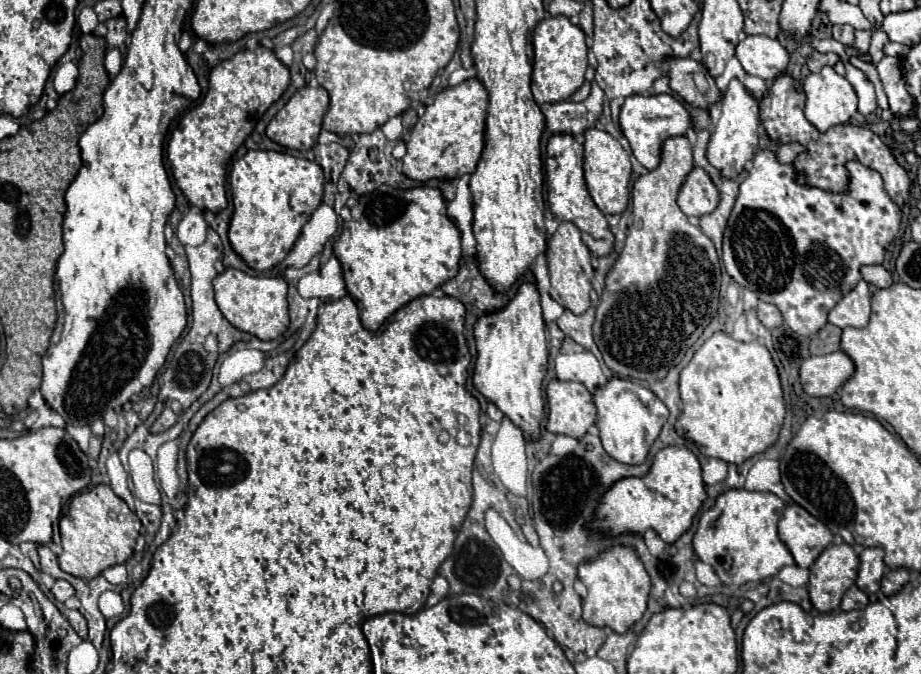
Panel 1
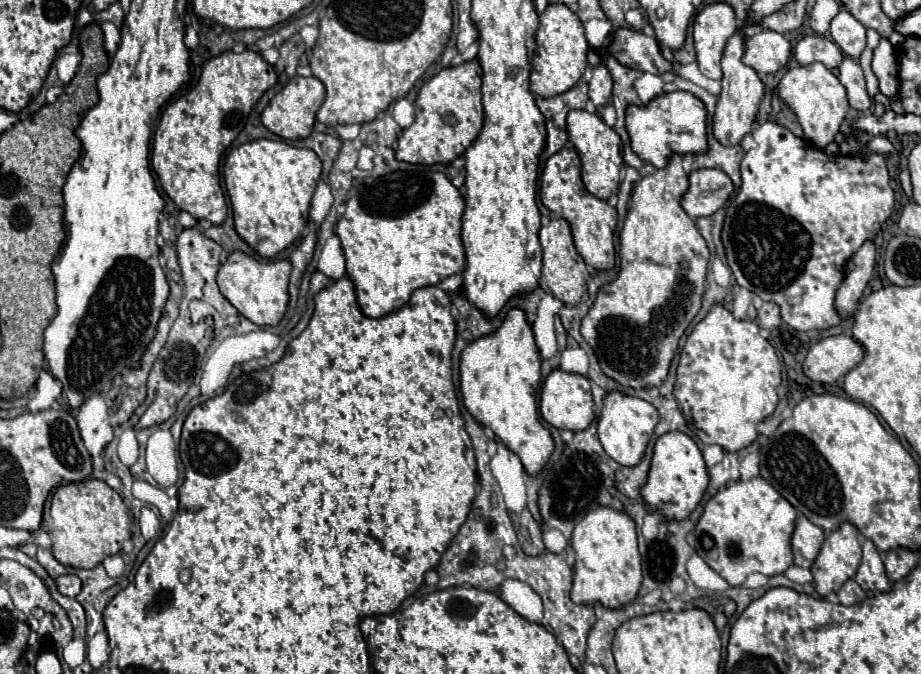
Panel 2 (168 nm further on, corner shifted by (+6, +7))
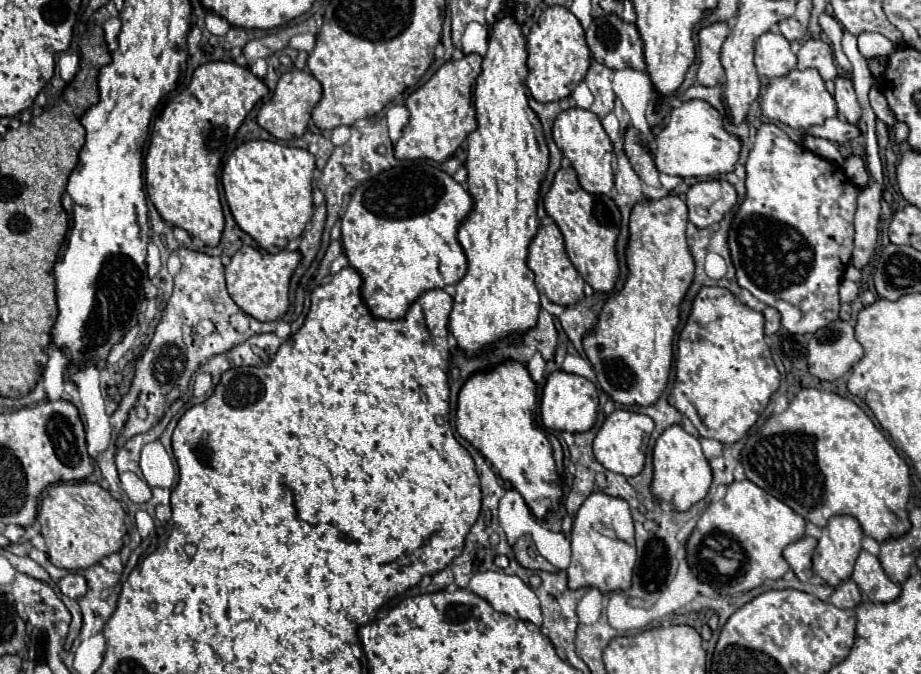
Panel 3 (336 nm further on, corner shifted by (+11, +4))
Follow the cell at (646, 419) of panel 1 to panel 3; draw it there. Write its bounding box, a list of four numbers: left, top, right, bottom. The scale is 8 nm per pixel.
[593,408,653,476]

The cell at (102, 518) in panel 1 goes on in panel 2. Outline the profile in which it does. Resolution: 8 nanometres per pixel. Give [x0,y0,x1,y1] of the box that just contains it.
[34,479,134,569]

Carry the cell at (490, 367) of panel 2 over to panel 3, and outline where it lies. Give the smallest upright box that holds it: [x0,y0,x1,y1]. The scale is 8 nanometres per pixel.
[457,360,561,518]

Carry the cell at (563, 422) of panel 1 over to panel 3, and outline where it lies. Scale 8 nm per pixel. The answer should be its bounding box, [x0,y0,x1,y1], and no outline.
[541,370,597,432]

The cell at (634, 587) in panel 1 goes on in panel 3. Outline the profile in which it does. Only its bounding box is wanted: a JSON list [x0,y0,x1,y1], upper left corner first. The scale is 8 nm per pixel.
[567,492,635,592]

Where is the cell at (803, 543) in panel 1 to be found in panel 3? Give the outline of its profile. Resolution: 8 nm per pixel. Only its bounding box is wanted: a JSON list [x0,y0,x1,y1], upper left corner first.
[783,536,817,582]

